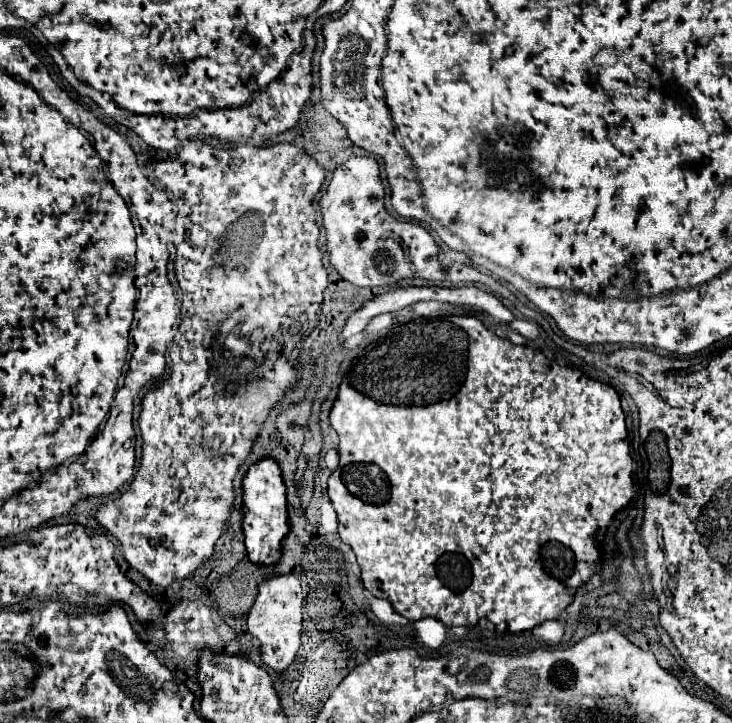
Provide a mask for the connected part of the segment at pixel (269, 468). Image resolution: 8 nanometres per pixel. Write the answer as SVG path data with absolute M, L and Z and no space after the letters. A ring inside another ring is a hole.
M272 455L250 465L242 479L242 531L246 537L246 551L252 563L272 565L280 557L280 541L288 533L288 511L286 511L286 489L282 473Z

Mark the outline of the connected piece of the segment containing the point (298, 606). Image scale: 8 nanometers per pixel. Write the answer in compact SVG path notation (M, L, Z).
M292 573L282 575L270 575L262 579L258 585L258 597L248 613L248 631L260 639L260 651L262 661L276 669L284 671L292 659L296 657L296 651L300 647L300 631L302 631L302 587Z

